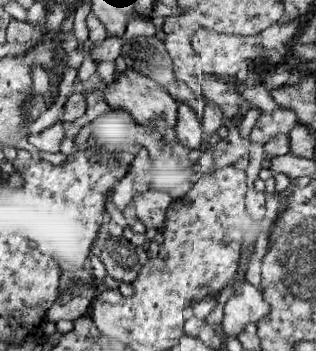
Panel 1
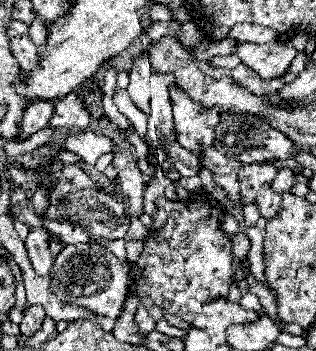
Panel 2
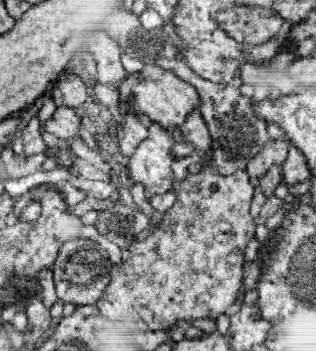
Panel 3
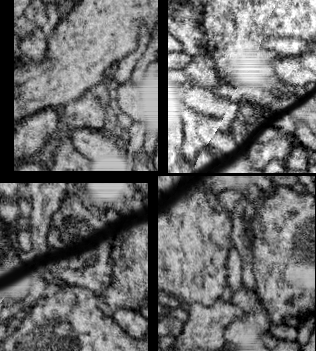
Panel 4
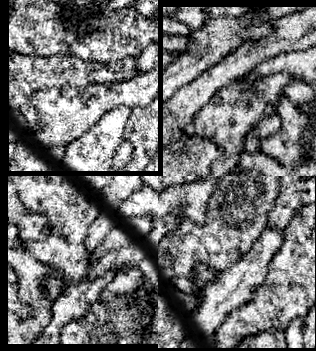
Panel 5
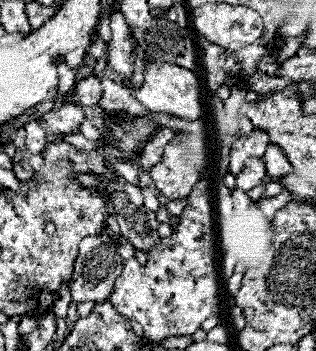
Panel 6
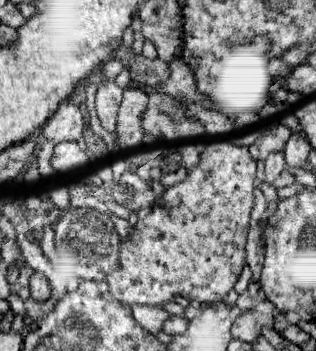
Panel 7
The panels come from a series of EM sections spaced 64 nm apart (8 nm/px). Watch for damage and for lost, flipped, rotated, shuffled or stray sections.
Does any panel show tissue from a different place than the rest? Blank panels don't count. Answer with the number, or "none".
5

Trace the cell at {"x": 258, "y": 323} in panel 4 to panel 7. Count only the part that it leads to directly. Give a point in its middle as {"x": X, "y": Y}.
{"x": 257, "y": 314}

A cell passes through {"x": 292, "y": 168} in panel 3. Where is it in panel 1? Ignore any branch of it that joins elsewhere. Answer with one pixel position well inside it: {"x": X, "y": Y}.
{"x": 302, "y": 138}

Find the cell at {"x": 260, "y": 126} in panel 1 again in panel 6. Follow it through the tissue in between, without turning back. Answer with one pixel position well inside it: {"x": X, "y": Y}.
{"x": 248, "y": 147}

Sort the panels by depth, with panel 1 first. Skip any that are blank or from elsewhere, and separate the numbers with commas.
1, 6, 3, 7, 4, 2

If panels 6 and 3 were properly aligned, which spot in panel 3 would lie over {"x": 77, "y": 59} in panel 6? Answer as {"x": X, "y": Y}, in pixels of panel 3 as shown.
{"x": 59, "y": 58}

